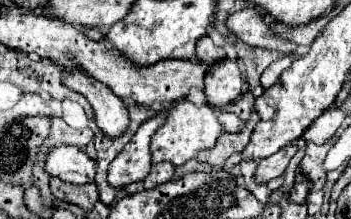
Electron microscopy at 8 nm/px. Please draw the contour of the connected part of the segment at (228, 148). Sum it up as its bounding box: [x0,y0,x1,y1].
[197,111,259,169]

